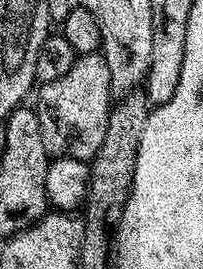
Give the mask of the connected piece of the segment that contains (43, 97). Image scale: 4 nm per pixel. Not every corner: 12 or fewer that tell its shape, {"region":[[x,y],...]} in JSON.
{"region":[[100,54],[40,85],[50,157],[92,161],[111,111]]}

